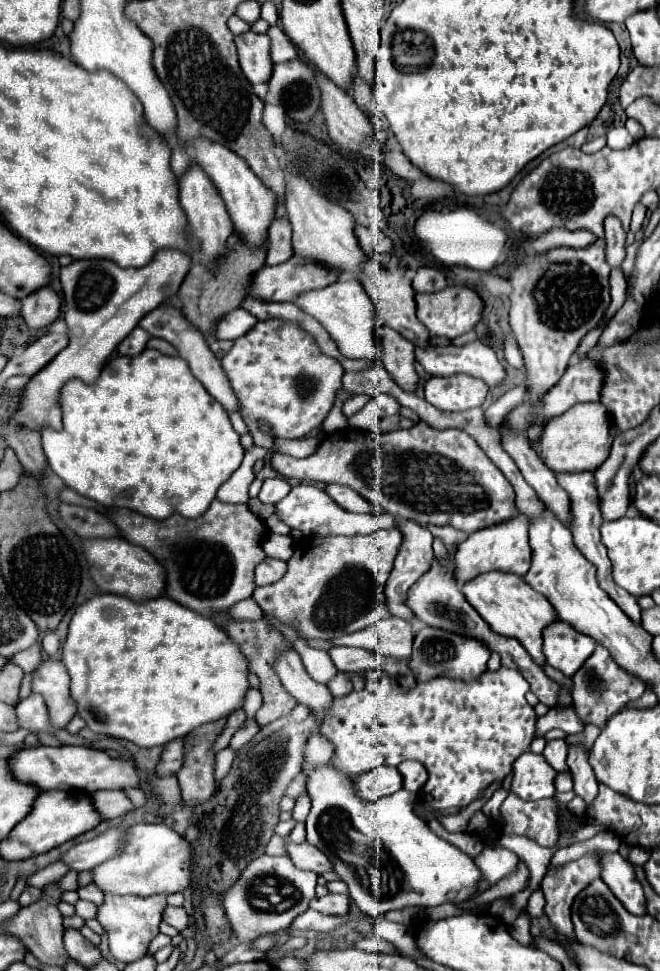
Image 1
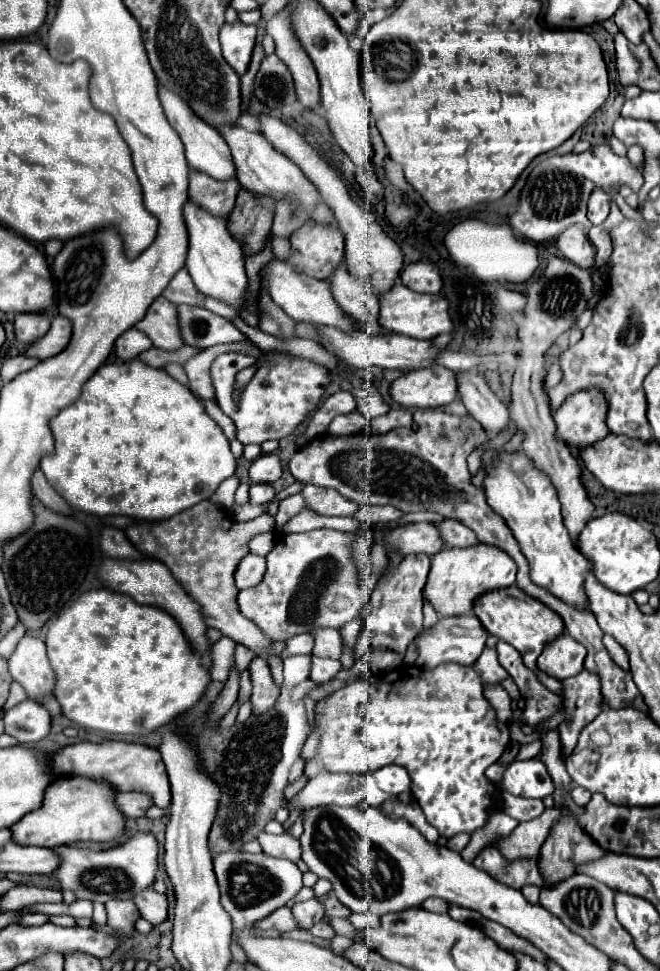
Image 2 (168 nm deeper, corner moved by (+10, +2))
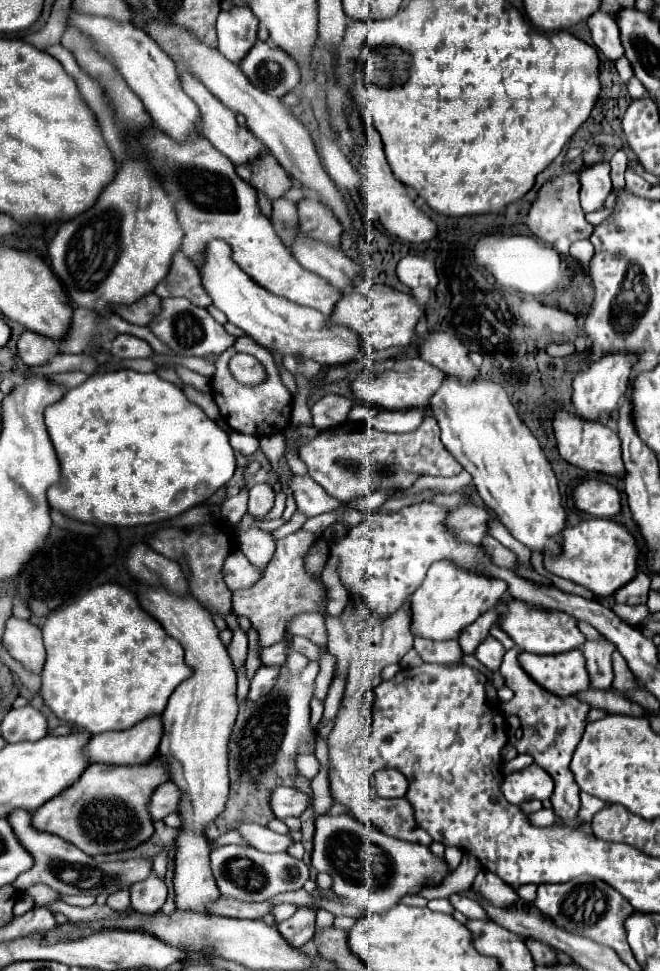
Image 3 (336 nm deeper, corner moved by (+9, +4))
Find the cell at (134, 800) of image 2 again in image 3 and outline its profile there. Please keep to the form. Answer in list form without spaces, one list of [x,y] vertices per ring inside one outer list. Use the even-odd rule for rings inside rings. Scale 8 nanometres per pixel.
[[[170,781],[162,783],[154,789],[148,801],[148,813],[154,821],[164,819],[168,813],[174,813],[178,805],[178,787],[174,787]]]

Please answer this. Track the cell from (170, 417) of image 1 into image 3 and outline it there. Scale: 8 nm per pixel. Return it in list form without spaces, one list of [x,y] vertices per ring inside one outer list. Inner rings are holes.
[[[120,369],[90,375],[82,385],[68,389],[58,403],[46,407],[44,417],[62,467],[60,481],[48,489],[48,503],[84,523],[132,527],[172,519],[204,503],[230,481],[236,469],[228,433],[188,401],[180,387],[156,373]]]

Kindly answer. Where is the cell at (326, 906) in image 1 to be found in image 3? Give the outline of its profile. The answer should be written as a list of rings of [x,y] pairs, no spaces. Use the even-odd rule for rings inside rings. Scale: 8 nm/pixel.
[[[298,907],[298,911],[278,923],[278,931],[292,947],[302,947],[306,941],[314,937],[314,923],[316,923],[316,909],[310,907]]]

